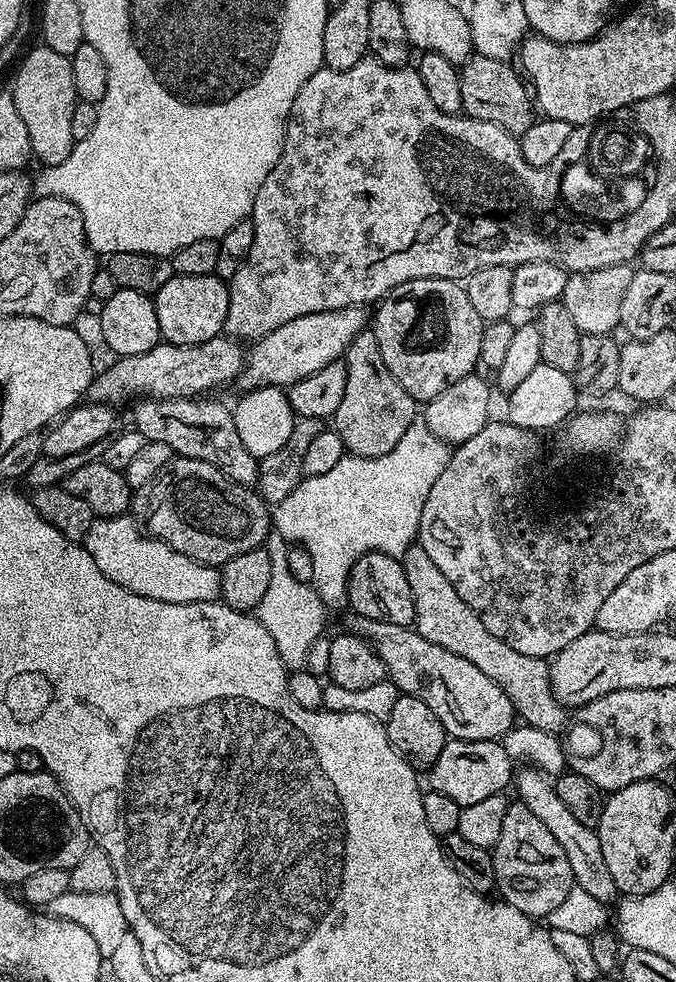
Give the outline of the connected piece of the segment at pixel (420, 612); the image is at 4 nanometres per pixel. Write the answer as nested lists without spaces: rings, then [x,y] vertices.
[[[414,542],[405,550],[402,563],[406,570],[406,582],[410,582],[410,594],[414,594],[416,632],[422,634],[422,638],[434,642],[434,646],[442,646],[442,650],[450,650],[450,654],[466,658],[466,662],[478,666],[478,670],[482,670],[490,682],[502,686],[506,698],[510,698],[517,717],[523,723],[538,726],[538,730],[559,733],[566,724],[566,708],[552,693],[549,661],[539,656],[518,654],[514,646],[502,638],[494,638],[494,634],[482,626],[482,618],[478,618],[478,614],[470,610],[462,598],[458,598],[458,590],[450,578],[446,578],[446,574],[434,566],[430,554],[422,550],[420,543]]]

